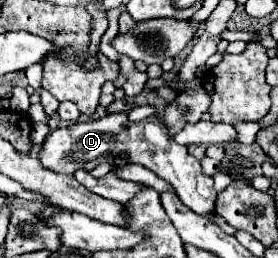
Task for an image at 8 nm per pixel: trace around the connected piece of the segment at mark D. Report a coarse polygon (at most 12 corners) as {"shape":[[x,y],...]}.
{"shape":[[154,117],[58,127],[40,145],[46,169],[72,175],[128,149],[188,209],[216,215],[212,177]]}

